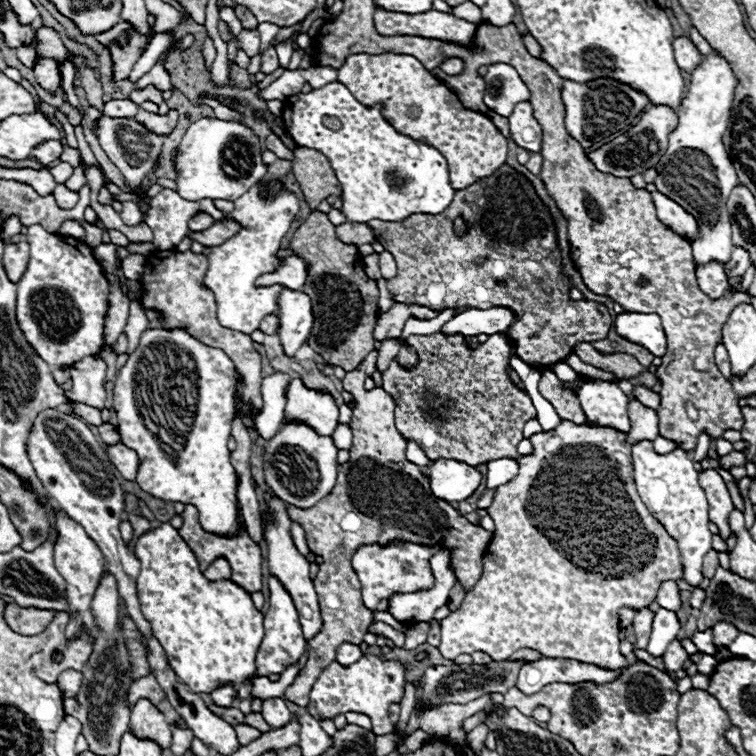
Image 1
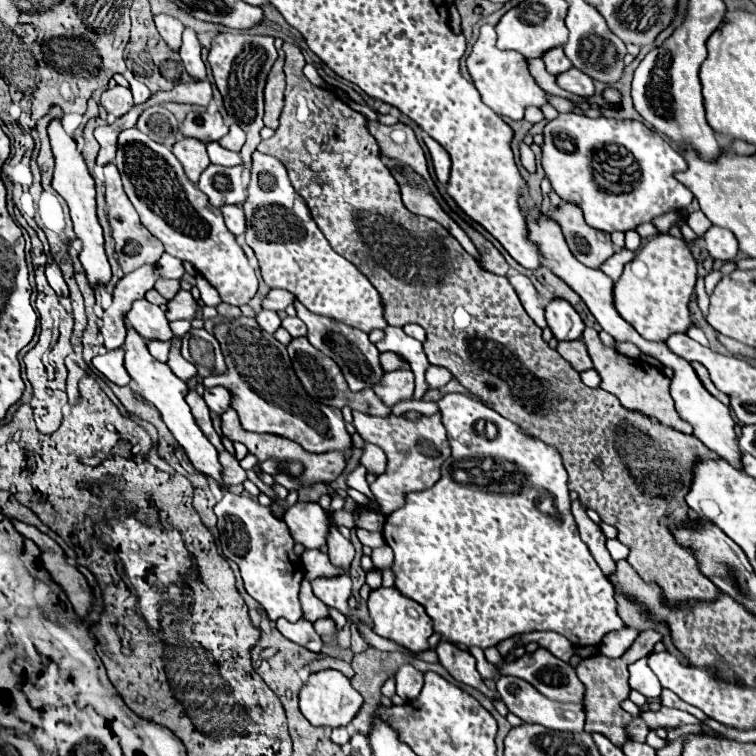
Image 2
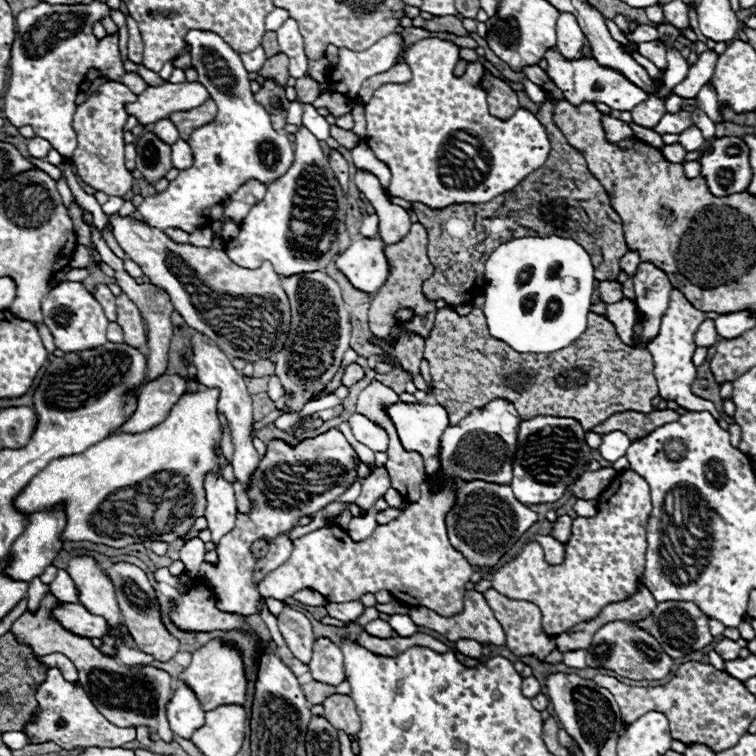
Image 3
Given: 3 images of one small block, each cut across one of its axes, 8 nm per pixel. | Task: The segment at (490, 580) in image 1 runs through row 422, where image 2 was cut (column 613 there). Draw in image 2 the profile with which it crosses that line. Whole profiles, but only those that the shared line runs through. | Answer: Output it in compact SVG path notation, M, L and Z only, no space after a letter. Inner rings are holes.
M578 500L572 502L572 514L574 514L574 520L578 524L582 540L590 548L590 554L594 556L594 560L598 562L598 566L602 568L606 578L610 578L614 574L614 570L616 570L616 562L612 560L612 556L610 556L610 552L606 548L606 536L604 536L602 528L588 518L586 508L582 508L582 504ZM624 626L618 632L608 632L600 644L600 654L608 658L620 658L630 648L630 644L636 640L636 636L638 636L638 630L630 626Z

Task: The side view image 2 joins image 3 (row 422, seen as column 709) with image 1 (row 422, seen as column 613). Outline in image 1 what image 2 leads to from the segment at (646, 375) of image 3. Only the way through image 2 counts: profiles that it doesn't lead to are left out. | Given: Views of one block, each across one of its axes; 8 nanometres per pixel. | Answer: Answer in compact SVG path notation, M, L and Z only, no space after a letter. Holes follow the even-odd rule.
M440 332L430 336L408 336L404 340L408 348L418 354L418 364L414 368L402 368L392 360L390 368L382 374L382 388L392 396L396 408L396 428L406 440L414 440L428 460L452 458L456 462L466 462L470 466L480 466L488 460L516 458L516 446L524 438L522 428L530 418L536 418L530 396L518 390L506 374L508 358L514 354L514 346L504 334L490 334L476 350L466 348L464 336L444 336Z

